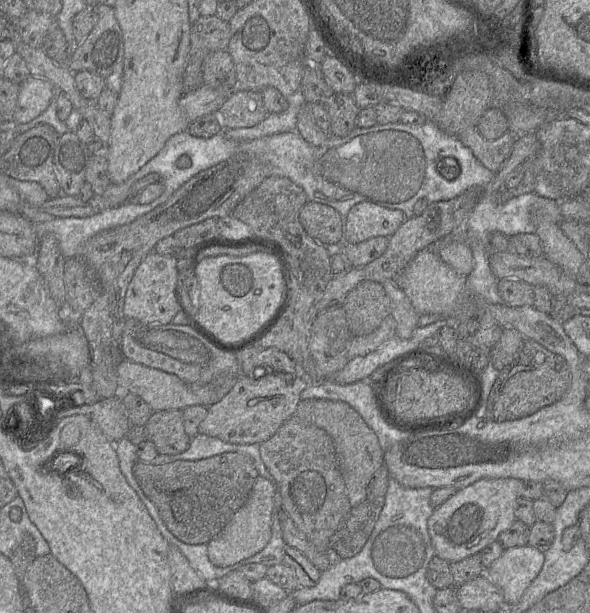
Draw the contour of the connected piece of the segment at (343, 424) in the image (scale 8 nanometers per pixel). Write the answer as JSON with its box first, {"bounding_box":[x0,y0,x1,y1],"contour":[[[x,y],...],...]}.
{"bounding_box":[291,400,384,507],"contour":[[[300,400],[291,417],[308,421],[329,434],[336,447],[338,465],[346,485],[350,504],[354,507],[361,503],[366,496],[369,481],[374,473],[384,465],[384,450],[374,431],[355,409],[341,400]]]}

